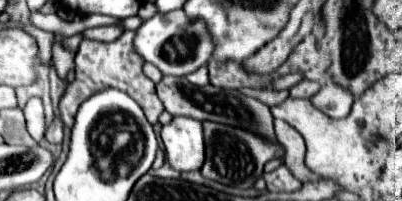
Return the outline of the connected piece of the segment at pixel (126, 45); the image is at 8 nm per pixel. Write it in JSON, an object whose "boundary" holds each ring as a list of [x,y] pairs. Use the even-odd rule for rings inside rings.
{"boundary":[[[127,30],[115,42],[97,42],[97,40],[83,38],[83,42],[79,44],[77,56],[75,56],[75,64],[77,64],[77,70],[75,70],[75,88],[81,88],[81,84],[85,88],[85,84],[87,84],[89,86],[89,96],[93,96],[93,94],[97,94],[101,90],[107,90],[107,88],[123,90],[125,94],[129,94],[143,108],[147,120],[151,124],[155,124],[159,114],[165,108],[163,108],[159,96],[155,94],[155,84],[143,74],[145,60],[135,52],[133,38],[135,38],[135,32],[131,32],[131,30]]]}

